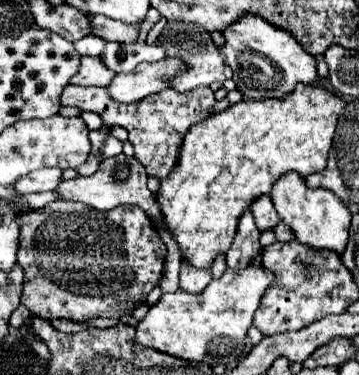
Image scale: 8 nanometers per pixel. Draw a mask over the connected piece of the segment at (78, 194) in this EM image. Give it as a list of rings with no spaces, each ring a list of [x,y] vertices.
[[[125,154],[107,158],[107,162],[101,162],[93,176],[61,180],[61,184],[57,186],[57,192],[63,200],[79,200],[97,210],[111,210],[111,208],[117,208],[119,204],[135,204],[147,214],[147,208],[151,208],[151,192],[147,188],[145,168],[135,158],[127,158]]]

